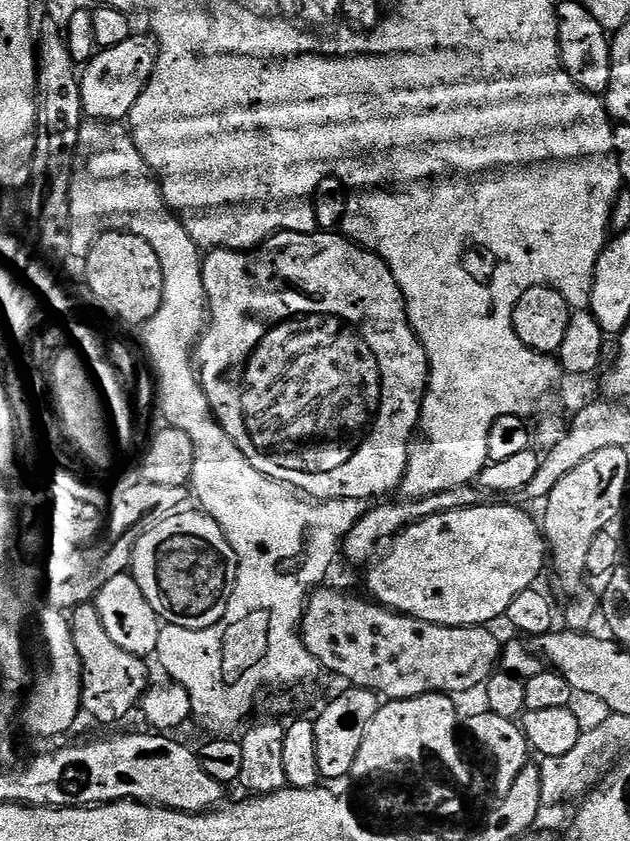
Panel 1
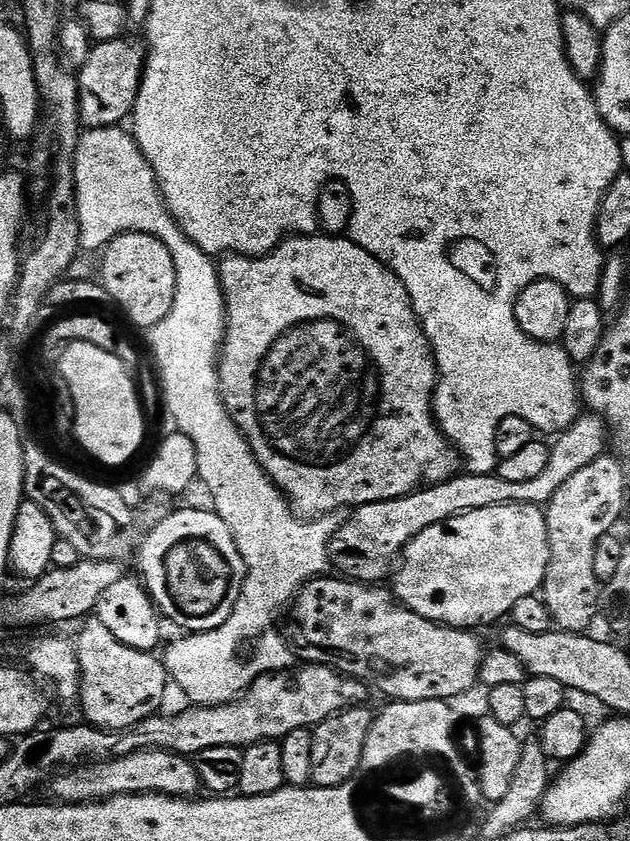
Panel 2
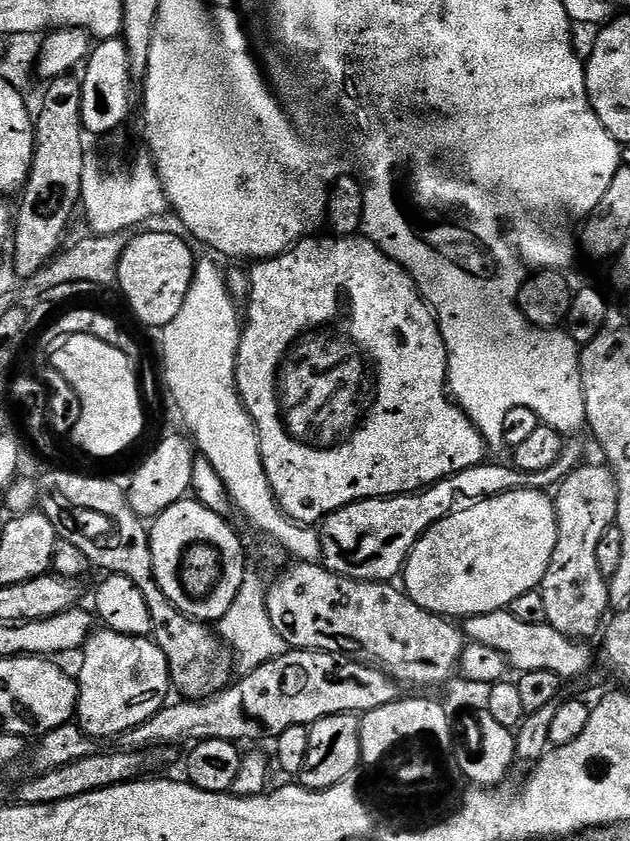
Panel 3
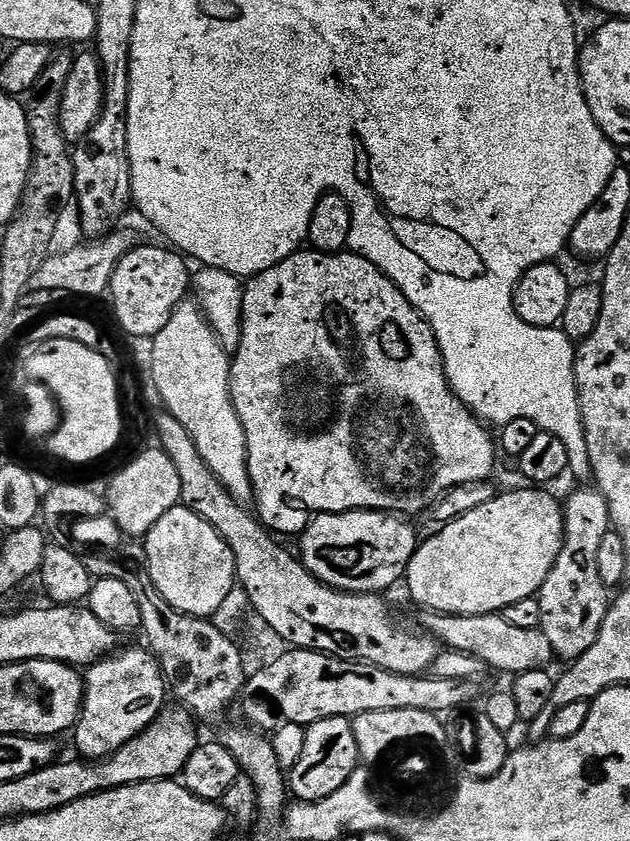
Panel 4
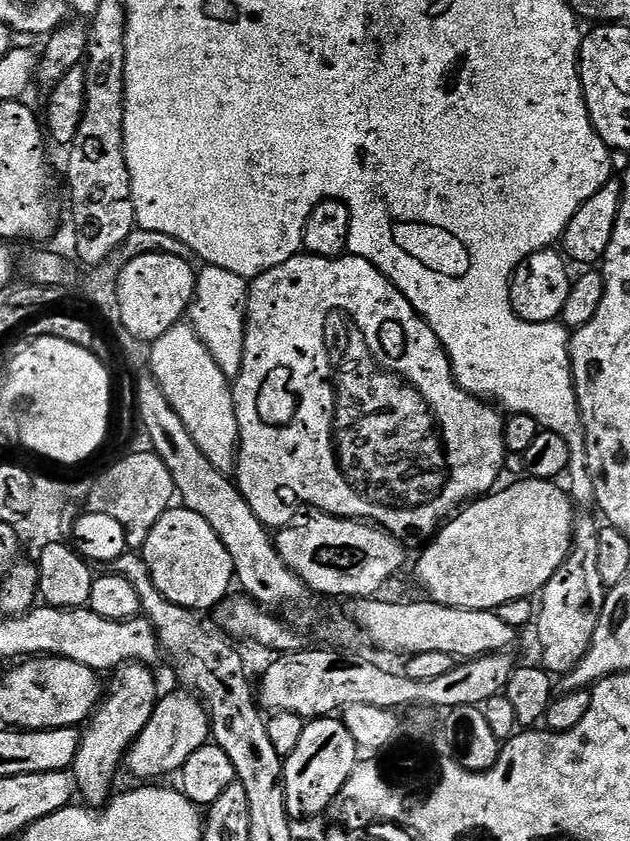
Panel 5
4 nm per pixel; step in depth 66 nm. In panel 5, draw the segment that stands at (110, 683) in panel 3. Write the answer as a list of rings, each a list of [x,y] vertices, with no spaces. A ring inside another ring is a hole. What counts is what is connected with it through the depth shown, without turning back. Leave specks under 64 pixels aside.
[[[126,664],[115,669],[111,677],[112,688],[110,684],[100,701],[100,707],[92,713],[92,719],[87,721],[70,769],[76,779],[79,799],[85,805],[103,806],[113,797],[112,783],[116,780],[116,771],[119,768],[121,771],[122,757],[138,738],[138,734],[142,734],[146,722],[150,722],[150,714],[154,714],[156,709],[158,691],[152,671],[147,664]]]

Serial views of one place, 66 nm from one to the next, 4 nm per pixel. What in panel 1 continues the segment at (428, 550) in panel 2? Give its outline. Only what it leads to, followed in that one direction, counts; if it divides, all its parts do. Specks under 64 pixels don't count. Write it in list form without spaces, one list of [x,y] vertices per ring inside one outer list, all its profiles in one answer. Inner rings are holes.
[[[481,502],[473,508],[439,512],[405,528],[391,541],[390,547],[384,557],[381,555],[367,569],[371,599],[394,612],[447,628],[488,626],[493,623],[491,620],[499,616],[501,619],[514,598],[533,587],[540,571],[546,568],[546,541],[541,525],[512,504]]]

